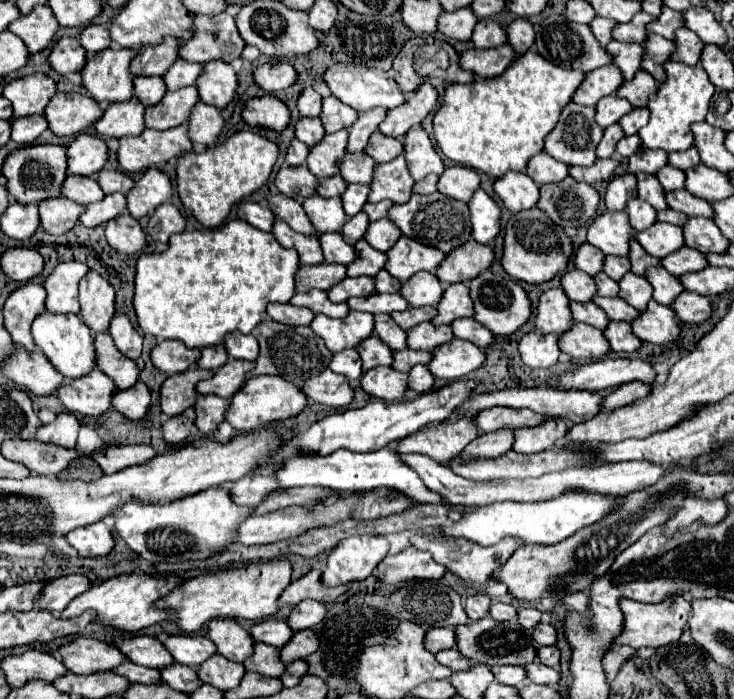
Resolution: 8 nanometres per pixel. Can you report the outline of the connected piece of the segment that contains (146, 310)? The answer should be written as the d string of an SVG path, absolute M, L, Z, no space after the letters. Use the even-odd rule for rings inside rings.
M230 219L226 225L218 227L218 229L202 229L202 231L182 231L170 237L168 249L162 253L142 253L138 259L138 271L136 271L136 295L134 295L134 309L138 315L138 323L142 327L144 333L150 333L154 337L162 337L162 339L178 339L188 347L210 347L210 345L218 345L224 341L224 337L232 331L240 331L240 333L252 333L266 315L266 305L268 303L288 303L292 299L294 291L294 277L300 269L300 259L296 249L284 249L272 233L264 233L252 225L248 225L242 219Z

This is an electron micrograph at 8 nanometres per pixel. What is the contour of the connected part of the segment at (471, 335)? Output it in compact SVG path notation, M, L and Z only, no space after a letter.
M456 319L456 323L452 323L452 329L456 337L474 343L480 349L486 349L494 339L494 335L474 319Z

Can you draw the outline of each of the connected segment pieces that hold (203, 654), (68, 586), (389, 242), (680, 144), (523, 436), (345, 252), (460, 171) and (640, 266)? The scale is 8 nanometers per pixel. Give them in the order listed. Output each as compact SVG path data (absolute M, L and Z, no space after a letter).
M170 635L164 645L168 645L176 663L190 667L198 667L216 655L216 645L206 635Z
M66 575L48 579L38 597L38 609L46 609L50 613L60 613L68 603L88 589L92 583L84 575Z
M388 217L370 223L368 235L364 235L364 239L378 251L388 251L400 237L402 237L402 231Z
M674 61L664 63L664 67L668 79L666 83L660 85L658 93L648 103L650 123L644 129L640 129L638 135L642 139L642 145L648 149L662 149L666 153L688 151L690 147L694 147L694 135L690 131L690 125L694 121L704 121L716 87L712 85L712 81L708 79L702 67L688 67Z
M550 419L548 423L542 423L540 427L522 427L520 431L514 431L514 445L512 451L532 455L550 449L558 439L566 437L568 423L564 419Z
M322 233L320 243L322 243L326 263L350 265L356 259L356 249L348 245L340 233Z
M462 165L448 167L438 181L440 193L466 203L472 199L476 189L480 189L480 175L474 169Z
M632 239L630 263L632 263L632 273L636 273L636 275L644 275L650 267L660 267L660 259L648 255L636 239Z

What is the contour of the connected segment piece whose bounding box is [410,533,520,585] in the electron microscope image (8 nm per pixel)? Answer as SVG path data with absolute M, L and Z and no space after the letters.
M420 533L412 535L410 543L416 549L432 553L436 563L444 565L446 571L458 575L462 581L478 583L478 585L492 579L492 571L496 567L502 567L504 559L508 559L508 555L512 555L512 551L516 551L516 547L520 545L518 539L502 539L500 543L492 545L492 547L476 547L476 543L468 543L466 539L440 539L440 541L434 541L434 539L428 539L428 535L420 535Z

